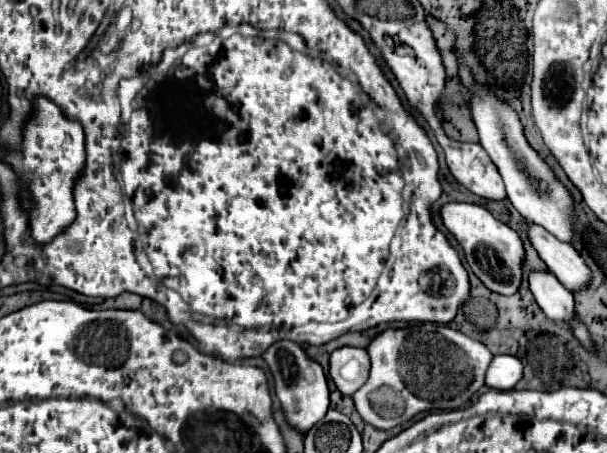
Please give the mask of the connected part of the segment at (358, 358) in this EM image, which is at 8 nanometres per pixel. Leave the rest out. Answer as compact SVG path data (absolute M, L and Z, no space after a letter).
M337 348L331 354L329 374L337 386L337 390L345 396L353 396L357 388L367 382L369 376L369 356L363 348Z

